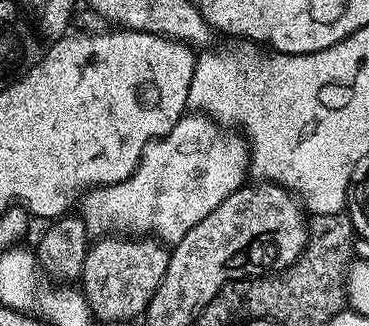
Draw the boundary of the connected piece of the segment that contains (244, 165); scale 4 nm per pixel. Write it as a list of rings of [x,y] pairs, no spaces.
[[[187,112],[163,138],[156,138],[144,148],[137,168],[128,180],[111,186],[96,186],[81,195],[80,214],[86,220],[89,233],[106,236],[111,232],[125,232],[130,236],[150,236],[163,244],[184,240],[208,212],[220,208],[232,192],[236,192],[248,178],[250,169],[250,143],[237,129],[227,128],[215,122],[207,114]]]

